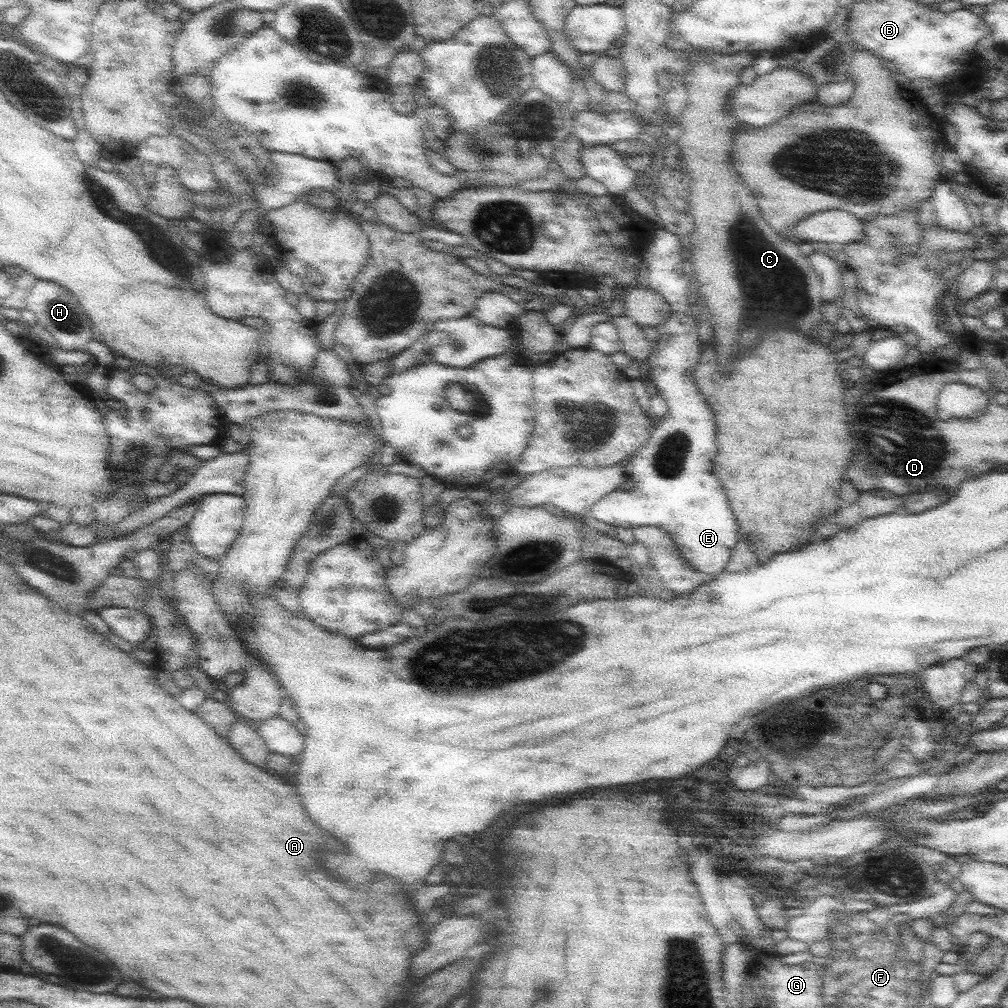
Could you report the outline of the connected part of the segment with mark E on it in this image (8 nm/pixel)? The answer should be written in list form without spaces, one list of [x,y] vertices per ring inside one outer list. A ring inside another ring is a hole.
[[[658,226],[657,231],[653,234],[649,244],[646,246],[642,258],[648,260],[648,271],[646,275],[649,277],[648,286],[652,287],[656,292],[659,292],[664,298],[670,303],[672,314],[671,317],[666,321],[664,325],[658,327],[657,337],[651,340],[649,337],[644,334],[641,330],[641,327],[636,323],[636,321],[625,314],[622,316],[613,317],[613,324],[616,326],[617,330],[620,334],[620,341],[622,341],[622,345],[624,345],[623,352],[628,355],[628,357],[634,359],[636,363],[647,363],[650,367],[650,379],[655,384],[656,389],[658,389],[658,394],[666,401],[666,405],[668,406],[668,411],[662,418],[661,422],[658,423],[658,426],[652,431],[651,437],[648,439],[647,444],[645,444],[639,451],[633,455],[629,460],[628,465],[628,474],[630,479],[633,480],[634,486],[627,492],[612,492],[607,494],[599,500],[592,508],[591,512],[588,516],[592,516],[596,518],[596,520],[600,520],[600,522],[605,522],[606,524],[610,524],[613,526],[622,526],[624,528],[636,528],[637,526],[642,525],[654,525],[662,528],[668,532],[668,534],[672,537],[673,543],[676,545],[677,550],[680,551],[682,558],[689,562],[698,572],[702,572],[705,576],[708,574],[710,576],[710,580],[712,580],[712,576],[716,576],[716,574],[720,574],[725,570],[726,565],[730,562],[732,551],[736,548],[738,541],[741,539],[739,524],[732,510],[729,498],[727,497],[724,485],[720,478],[716,476],[714,472],[714,462],[717,457],[717,424],[716,417],[714,416],[714,411],[712,411],[712,407],[708,405],[706,399],[704,399],[704,395],[700,393],[698,389],[698,385],[696,384],[696,379],[694,376],[694,372],[696,366],[698,365],[702,350],[703,344],[698,340],[699,336],[699,325],[698,322],[694,321],[694,317],[692,317],[692,313],[689,307],[688,295],[690,294],[690,277],[688,274],[684,273],[684,268],[682,267],[682,261],[688,257],[687,251],[683,248],[682,241],[677,234],[666,230],[663,226]]]

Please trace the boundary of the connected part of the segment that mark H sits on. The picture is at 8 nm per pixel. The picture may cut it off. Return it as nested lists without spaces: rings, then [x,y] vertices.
[[[38,279],[28,293],[25,303],[25,308],[31,310],[38,318],[38,323],[52,334],[58,347],[68,351],[86,350],[88,342],[93,338],[92,321],[71,290],[55,280]]]

